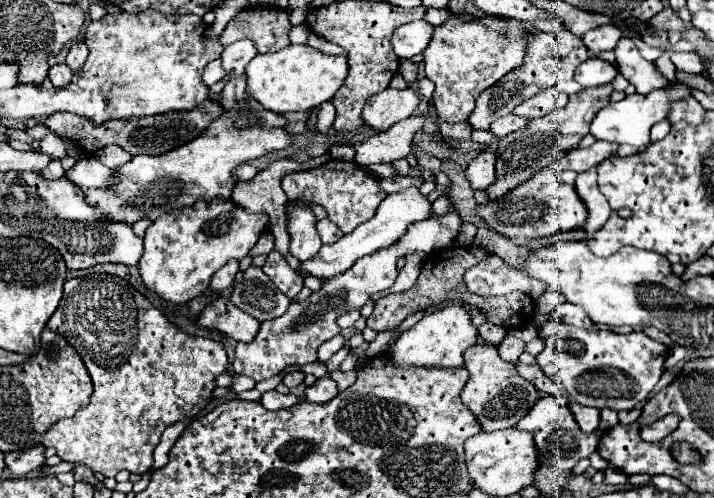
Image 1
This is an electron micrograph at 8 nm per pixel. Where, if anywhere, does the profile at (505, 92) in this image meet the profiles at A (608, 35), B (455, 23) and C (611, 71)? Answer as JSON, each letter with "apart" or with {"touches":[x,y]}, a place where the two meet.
{"A":{"touches":[586,47]},"B":{"touches":[502,76]},"C":{"touches":[578,66]}}

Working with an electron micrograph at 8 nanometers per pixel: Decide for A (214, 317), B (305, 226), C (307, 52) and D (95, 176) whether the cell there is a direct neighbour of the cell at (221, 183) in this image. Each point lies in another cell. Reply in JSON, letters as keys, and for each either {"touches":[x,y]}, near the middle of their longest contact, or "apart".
{"A":"apart","B":"apart","C":{"touches":[256,100]},"D":{"touches":[104,186]}}

